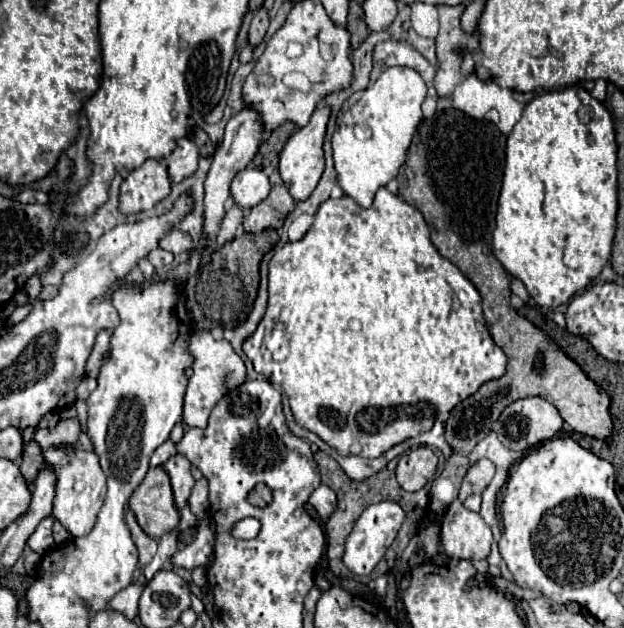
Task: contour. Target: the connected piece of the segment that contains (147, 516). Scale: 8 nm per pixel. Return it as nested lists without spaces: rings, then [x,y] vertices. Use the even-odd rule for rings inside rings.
[[[163,467],[149,469],[141,485],[129,497],[129,509],[151,539],[159,539],[179,525],[179,511],[173,505],[169,475]]]

